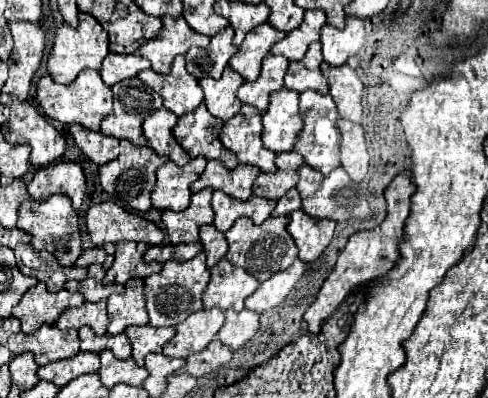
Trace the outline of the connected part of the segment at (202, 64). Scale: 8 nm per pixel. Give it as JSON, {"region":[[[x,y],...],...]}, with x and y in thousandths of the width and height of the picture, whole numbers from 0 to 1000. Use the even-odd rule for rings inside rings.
{"region":[[[463,68],[447,88],[434,93],[434,103],[422,123],[393,118],[381,133],[385,183],[398,188],[402,198],[414,198],[414,193],[447,198],[447,193],[455,193],[455,178],[463,173],[471,143],[488,133],[488,118],[475,108],[475,93],[480,93],[480,73]]]}

